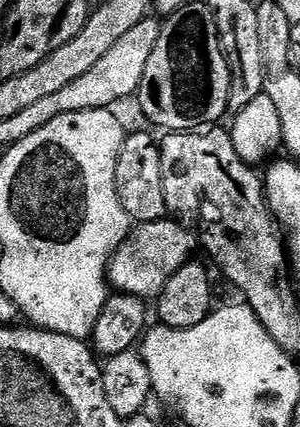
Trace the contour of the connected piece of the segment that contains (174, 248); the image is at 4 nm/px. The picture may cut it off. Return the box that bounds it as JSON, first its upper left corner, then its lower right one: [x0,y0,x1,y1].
[107,218,195,302]

